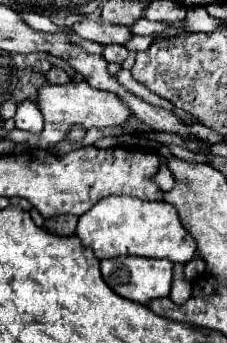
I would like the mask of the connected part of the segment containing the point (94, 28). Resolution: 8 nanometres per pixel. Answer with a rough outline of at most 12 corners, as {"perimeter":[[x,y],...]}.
{"perimeter":[[84,20],[74,32],[98,44],[126,44],[132,30],[120,24]]}

